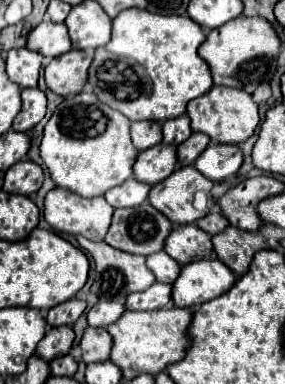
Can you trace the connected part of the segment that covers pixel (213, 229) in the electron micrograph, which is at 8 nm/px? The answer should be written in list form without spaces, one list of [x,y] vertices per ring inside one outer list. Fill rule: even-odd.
[[[208,213],[204,215],[200,221],[198,221],[198,227],[202,227],[210,237],[218,235],[220,231],[224,231],[228,227],[228,221],[222,217],[222,215],[214,215],[214,213]]]

